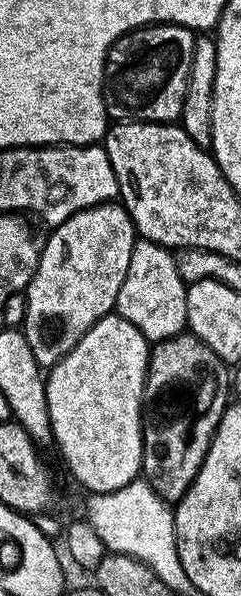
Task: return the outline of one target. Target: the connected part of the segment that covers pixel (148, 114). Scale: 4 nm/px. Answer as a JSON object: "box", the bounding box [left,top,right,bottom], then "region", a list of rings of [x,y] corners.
{"box":[103,23,196,123],"region":[[[156,23],[133,29],[116,39],[107,52],[107,62],[103,65],[103,103],[112,122],[158,121],[175,123],[182,118],[185,91],[189,87],[189,67],[193,67],[193,47],[196,34],[184,25]]]}

